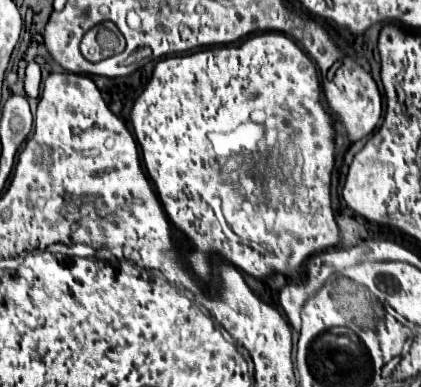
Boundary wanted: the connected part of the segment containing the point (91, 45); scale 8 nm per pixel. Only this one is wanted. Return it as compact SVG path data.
M92 28L84 34L82 38L82 44L80 44L80 52L82 56L88 60L88 62L100 62L112 54L116 54L116 50L104 50L98 40L96 40L96 34L98 34L98 28Z

